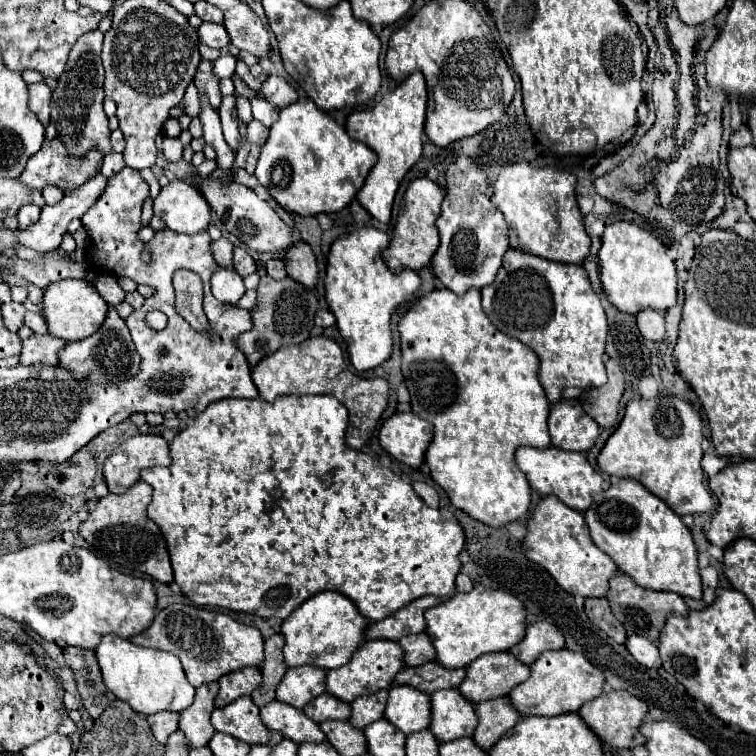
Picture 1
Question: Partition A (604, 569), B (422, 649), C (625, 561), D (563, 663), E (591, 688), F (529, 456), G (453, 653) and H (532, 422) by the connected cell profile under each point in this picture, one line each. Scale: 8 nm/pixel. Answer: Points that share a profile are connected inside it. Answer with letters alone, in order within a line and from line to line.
A
B
C
D E
F
G
H

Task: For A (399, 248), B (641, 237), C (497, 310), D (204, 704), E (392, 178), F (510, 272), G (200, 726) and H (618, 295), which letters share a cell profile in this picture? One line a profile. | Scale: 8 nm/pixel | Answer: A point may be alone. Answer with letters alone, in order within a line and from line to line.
A
B H
C F
D G
E

